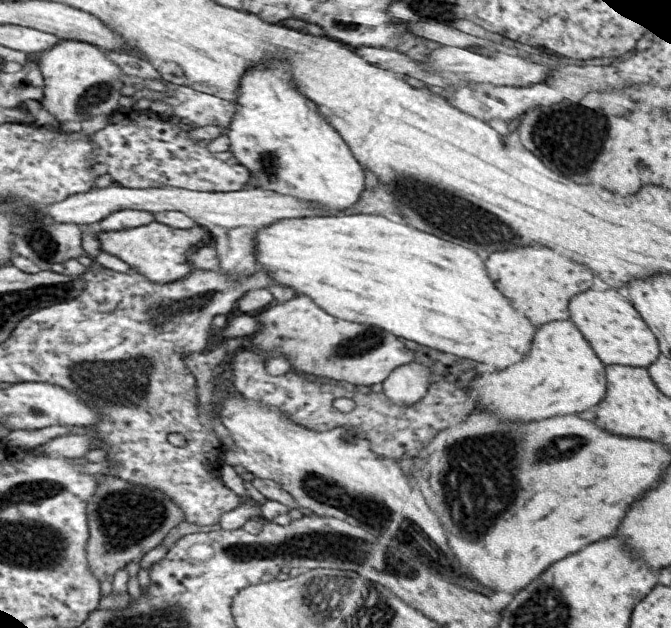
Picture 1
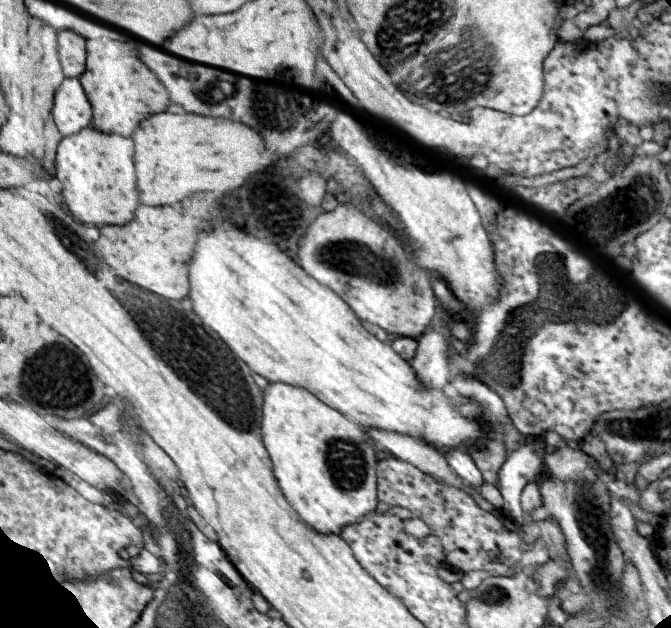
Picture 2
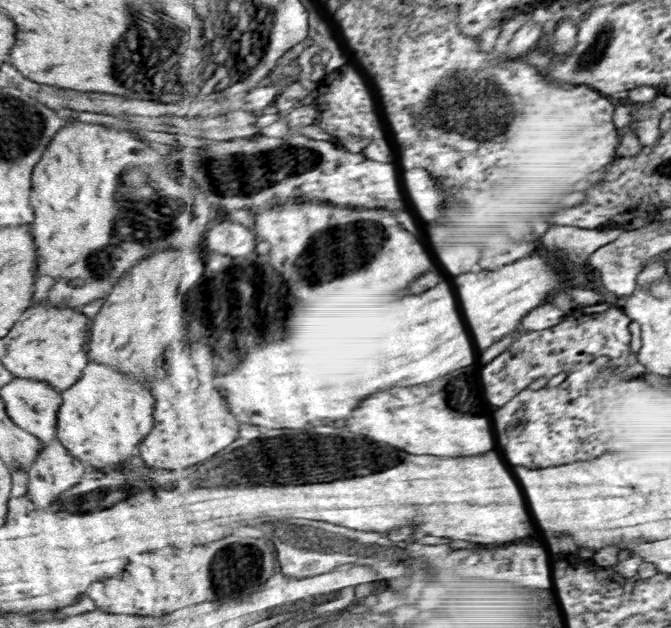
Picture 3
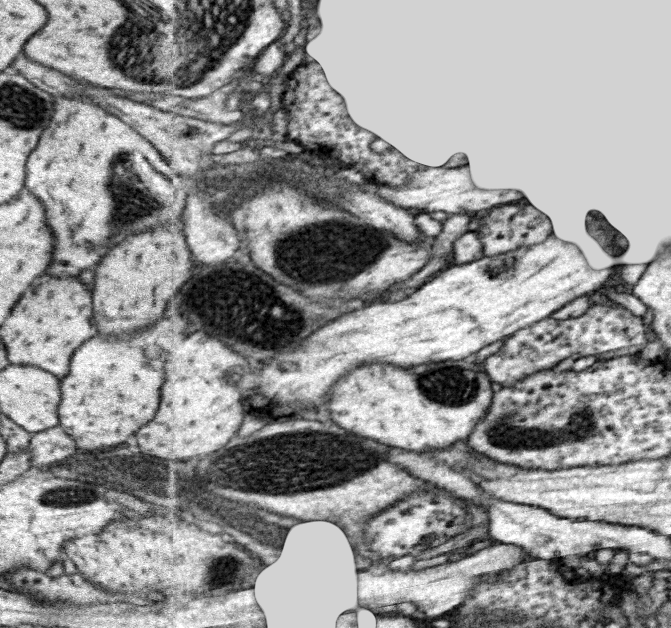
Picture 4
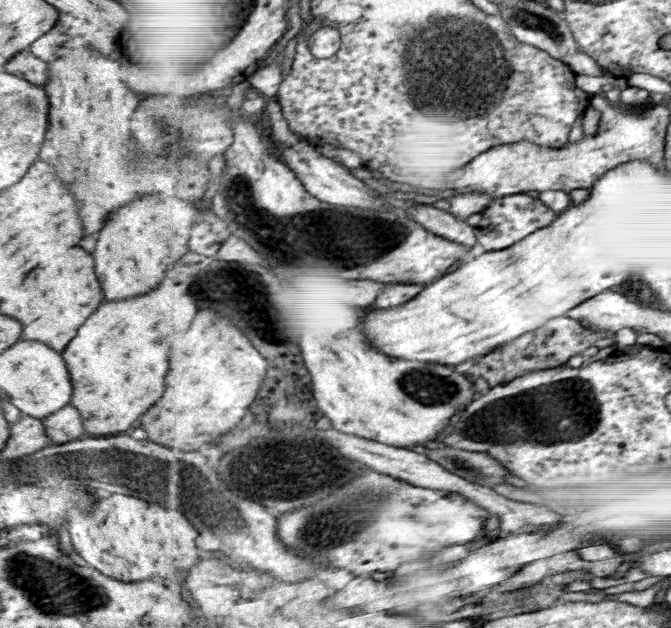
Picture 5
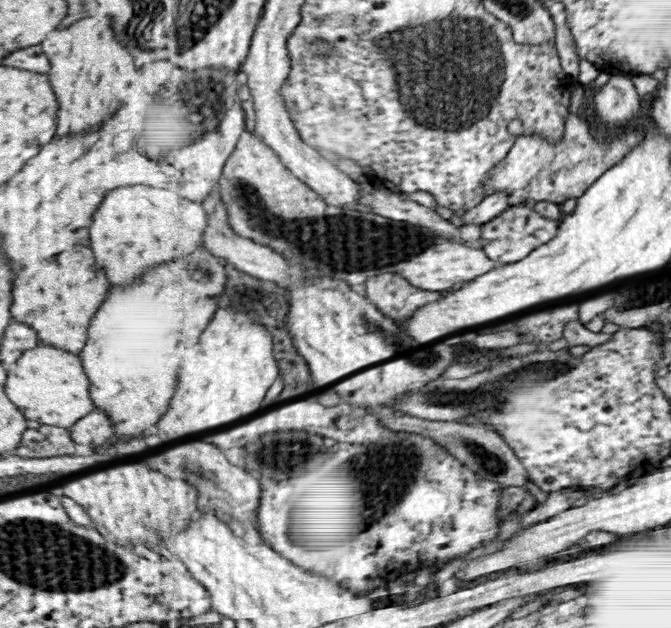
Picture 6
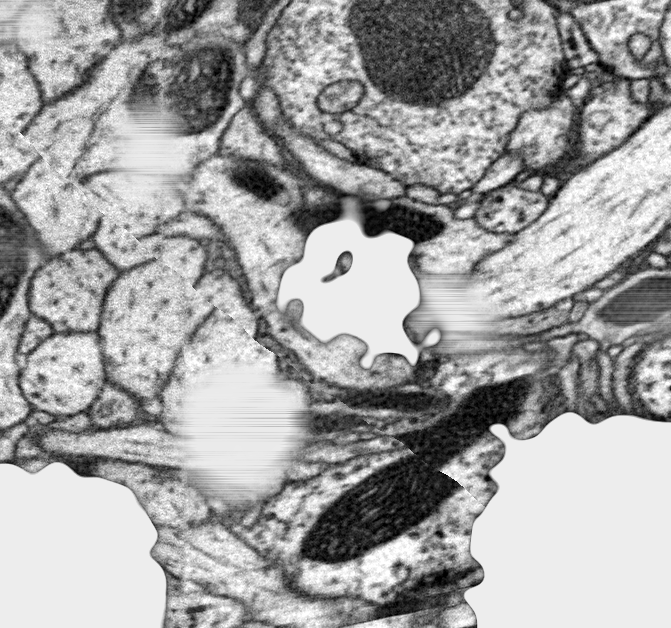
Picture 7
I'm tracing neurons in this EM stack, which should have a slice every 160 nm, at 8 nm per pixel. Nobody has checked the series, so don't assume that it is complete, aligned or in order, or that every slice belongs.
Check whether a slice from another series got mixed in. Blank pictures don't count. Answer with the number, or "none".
none

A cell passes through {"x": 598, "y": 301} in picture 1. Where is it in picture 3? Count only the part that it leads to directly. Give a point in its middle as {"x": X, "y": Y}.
{"x": 100, "y": 419}

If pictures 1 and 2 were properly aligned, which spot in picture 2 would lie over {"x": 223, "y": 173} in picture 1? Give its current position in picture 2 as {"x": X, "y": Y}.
{"x": 391, "y": 482}

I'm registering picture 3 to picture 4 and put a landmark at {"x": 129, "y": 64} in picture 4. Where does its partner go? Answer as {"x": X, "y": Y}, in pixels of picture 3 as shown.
{"x": 135, "y": 69}

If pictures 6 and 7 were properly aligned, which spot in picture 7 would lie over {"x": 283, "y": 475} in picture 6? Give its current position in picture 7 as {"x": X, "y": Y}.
{"x": 299, "y": 494}

